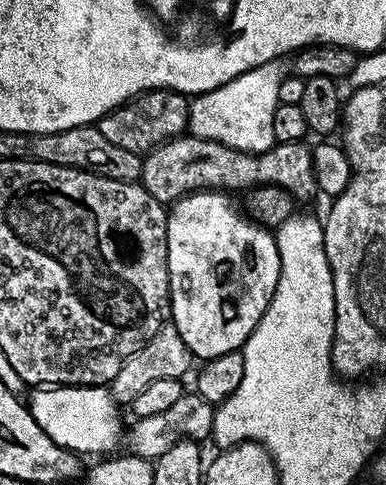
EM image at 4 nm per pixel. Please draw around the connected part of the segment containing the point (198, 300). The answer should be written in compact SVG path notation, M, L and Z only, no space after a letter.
M194 191L191 195L182 195L176 203L167 211L167 265L169 266L169 310L171 321L179 329L179 337L187 345L187 349L198 360L214 359L223 353L241 351L244 348L247 337L255 329L255 325L263 317L267 305L272 301L273 294L279 281L281 262L279 261L279 249L274 232L267 227L260 227L252 219L246 217L240 210L237 211L229 204L230 196L224 191Z

